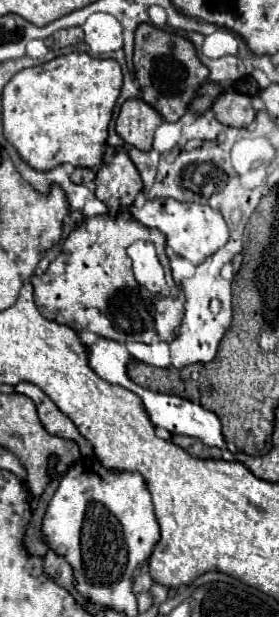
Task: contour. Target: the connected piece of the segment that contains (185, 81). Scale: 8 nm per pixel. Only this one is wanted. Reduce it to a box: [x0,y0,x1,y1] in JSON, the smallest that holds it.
[133,24,209,122]

